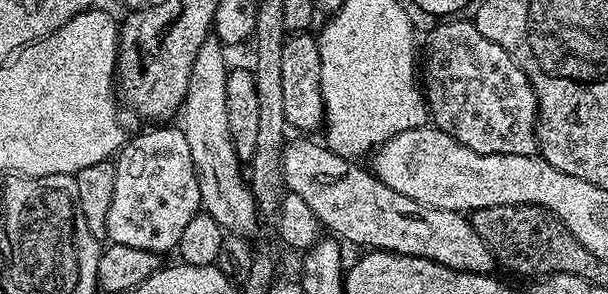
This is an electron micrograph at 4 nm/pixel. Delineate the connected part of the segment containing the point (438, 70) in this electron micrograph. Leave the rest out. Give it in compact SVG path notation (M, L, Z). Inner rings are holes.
M449 18L444 22L434 23L433 28L427 32L424 38L426 38L426 40L425 84L423 83L423 95L429 110L429 115L435 127L438 128L440 132L447 133L451 138L458 140L463 146L467 146L479 154L519 154L520 156L537 156L537 95L531 86L531 82L527 78L527 74L523 74L523 70L511 57L509 57L507 50L503 50L503 46L495 46L495 42L483 38L483 34L479 34L476 23L472 20L455 21Z

